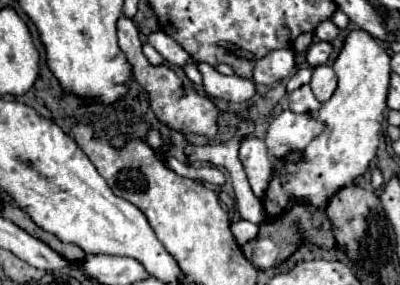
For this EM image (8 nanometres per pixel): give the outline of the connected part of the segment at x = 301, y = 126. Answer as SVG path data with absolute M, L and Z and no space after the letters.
M282 111L268 127L266 147L270 157L280 159L288 151L302 151L312 139L324 131L326 123L318 119L316 113L294 113Z

